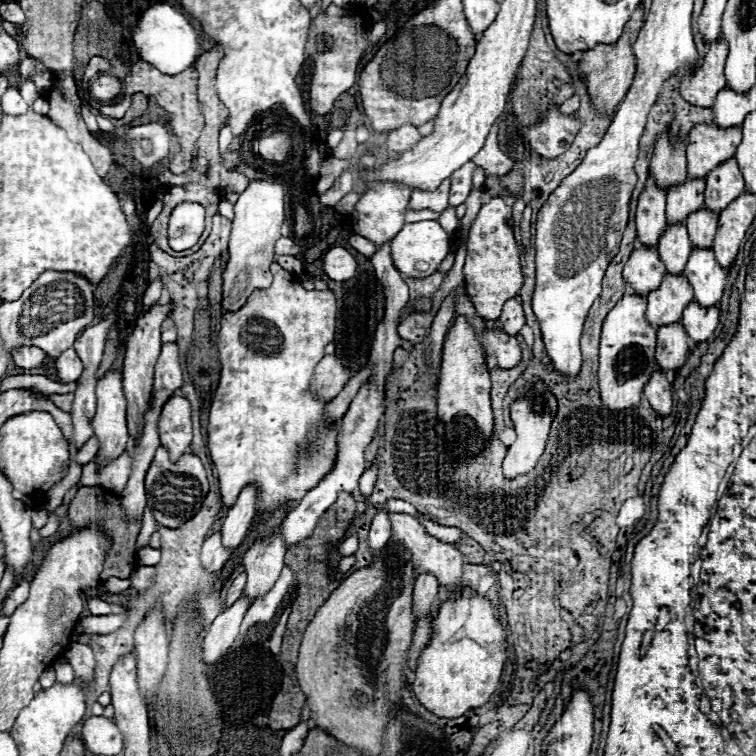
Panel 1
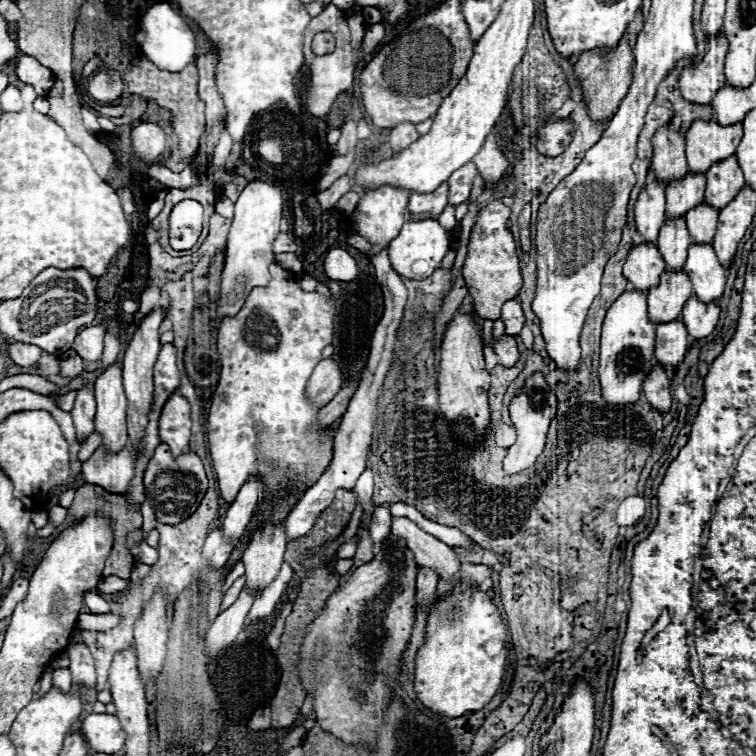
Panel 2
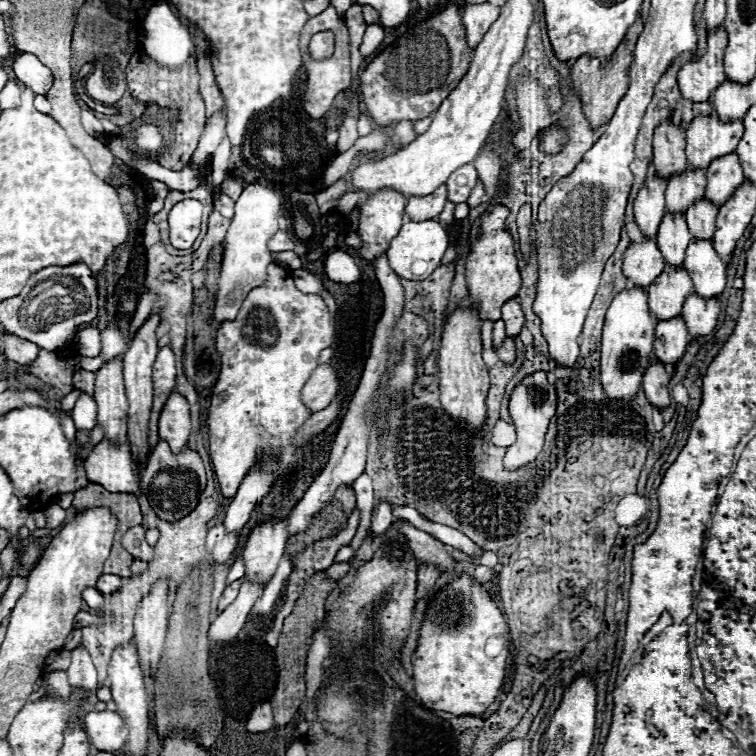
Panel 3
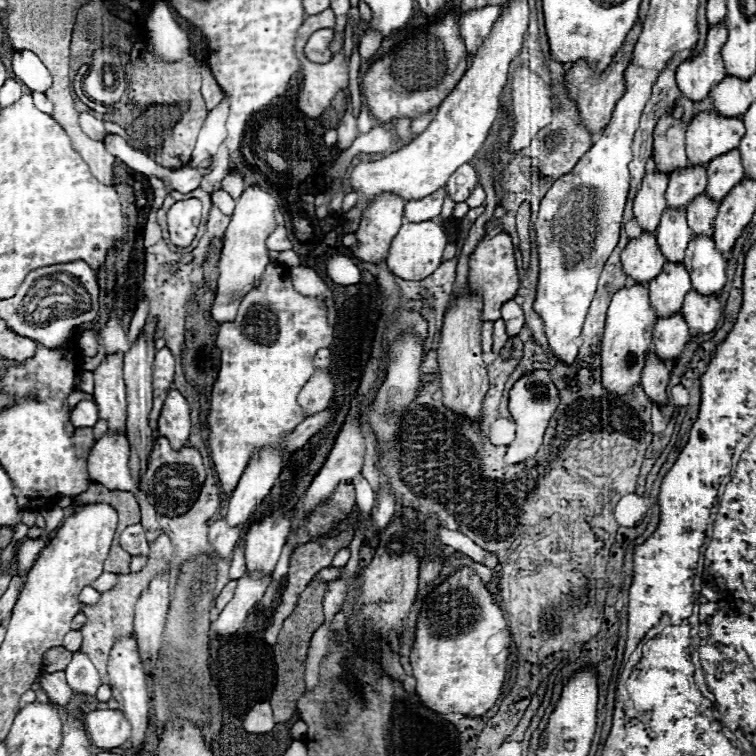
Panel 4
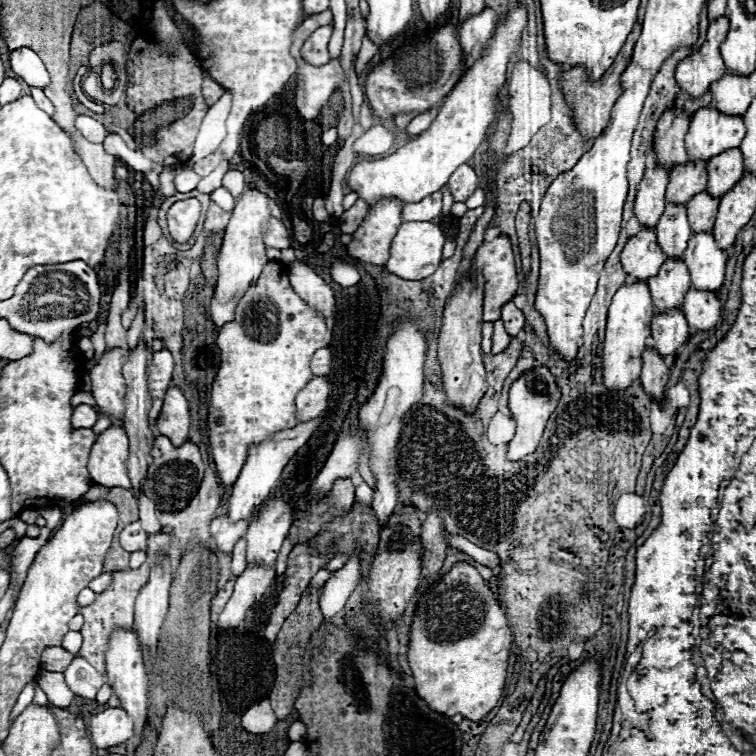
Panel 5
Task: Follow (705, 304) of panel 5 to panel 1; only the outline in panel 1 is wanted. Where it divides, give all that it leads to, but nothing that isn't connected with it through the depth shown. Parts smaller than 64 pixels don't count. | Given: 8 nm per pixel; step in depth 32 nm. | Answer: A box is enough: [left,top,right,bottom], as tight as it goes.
[682,300,720,342]

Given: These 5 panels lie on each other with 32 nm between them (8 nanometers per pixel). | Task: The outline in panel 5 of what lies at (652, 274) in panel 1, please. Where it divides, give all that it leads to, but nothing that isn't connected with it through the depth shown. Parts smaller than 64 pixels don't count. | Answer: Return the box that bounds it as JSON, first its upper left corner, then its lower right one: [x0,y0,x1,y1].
[622,226,664,280]

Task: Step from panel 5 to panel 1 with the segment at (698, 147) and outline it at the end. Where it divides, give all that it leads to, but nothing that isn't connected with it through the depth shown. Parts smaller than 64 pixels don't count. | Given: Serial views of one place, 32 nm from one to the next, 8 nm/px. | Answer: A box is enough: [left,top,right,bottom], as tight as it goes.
[686,124,742,178]

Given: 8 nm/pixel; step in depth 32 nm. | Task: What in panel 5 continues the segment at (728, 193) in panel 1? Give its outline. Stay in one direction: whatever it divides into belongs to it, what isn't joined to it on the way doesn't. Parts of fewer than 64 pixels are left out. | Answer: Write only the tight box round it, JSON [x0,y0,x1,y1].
[708,148,744,198]

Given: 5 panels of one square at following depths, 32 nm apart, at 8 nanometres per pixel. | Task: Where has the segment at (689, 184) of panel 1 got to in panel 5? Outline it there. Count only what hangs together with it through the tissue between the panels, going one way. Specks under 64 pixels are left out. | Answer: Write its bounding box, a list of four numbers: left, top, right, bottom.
[666,160,706,204]

